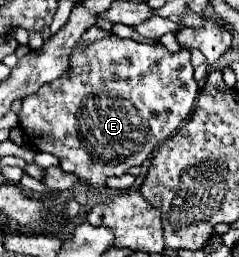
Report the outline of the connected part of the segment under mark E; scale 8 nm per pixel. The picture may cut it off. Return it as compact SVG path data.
M115 34L93 42L87 50L75 47L69 58L69 68L51 84L45 84L33 96L23 100L19 126L31 146L59 158L65 172L79 176L91 190L105 192L105 178L121 176L133 166L141 166L155 146L167 140L193 110L199 86L193 78L189 50L169 52L163 44L137 42Z

